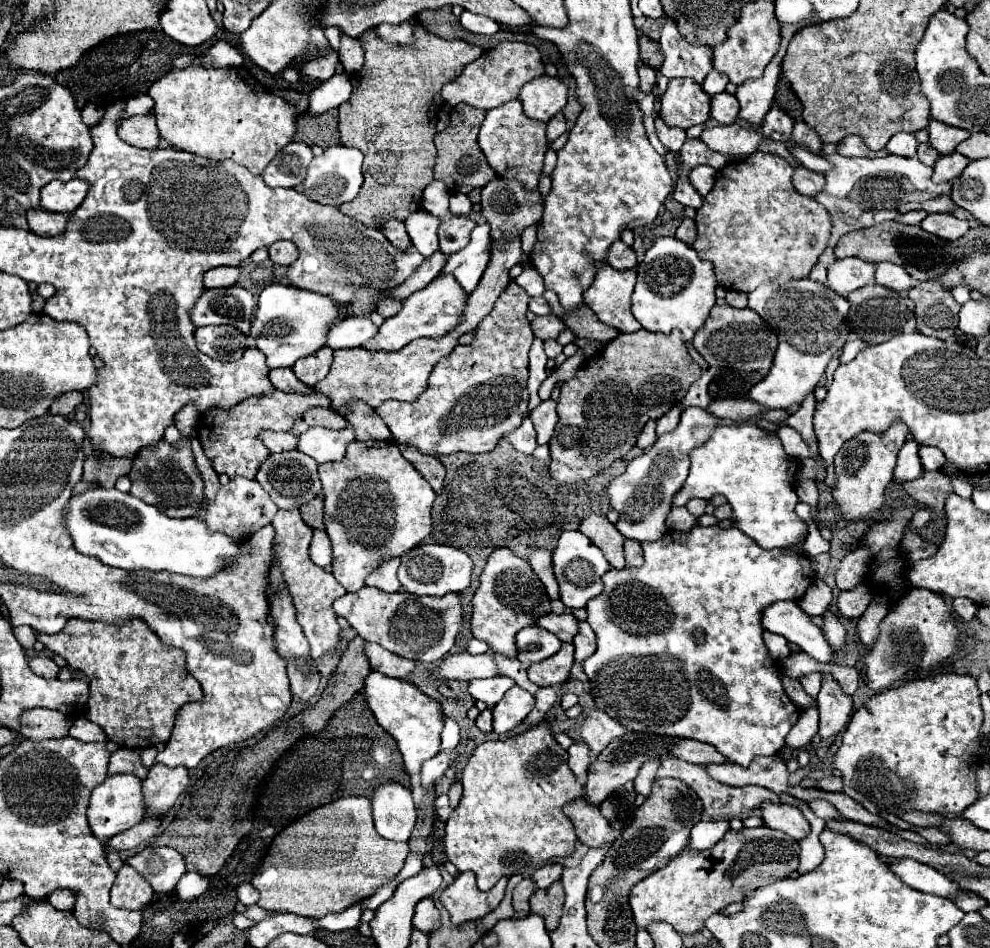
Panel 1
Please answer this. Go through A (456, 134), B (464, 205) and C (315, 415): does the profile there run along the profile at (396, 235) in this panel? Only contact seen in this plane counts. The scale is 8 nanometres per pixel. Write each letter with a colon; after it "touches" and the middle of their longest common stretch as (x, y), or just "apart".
A: apart
B: apart
C: apart

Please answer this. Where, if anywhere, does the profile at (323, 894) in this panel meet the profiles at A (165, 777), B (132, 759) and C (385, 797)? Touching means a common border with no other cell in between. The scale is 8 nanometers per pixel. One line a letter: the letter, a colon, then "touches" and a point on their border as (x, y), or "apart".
A: apart
B: apart
C: touches (375, 828)

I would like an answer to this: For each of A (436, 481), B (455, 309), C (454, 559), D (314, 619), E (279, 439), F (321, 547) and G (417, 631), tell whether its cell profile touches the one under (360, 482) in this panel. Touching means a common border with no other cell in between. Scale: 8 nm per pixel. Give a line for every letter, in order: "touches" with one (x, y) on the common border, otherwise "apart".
A: touches (417, 470)
B: apart
C: touches (410, 549)
D: touches (339, 582)
E: apart
F: touches (331, 545)
G: touches (357, 590)

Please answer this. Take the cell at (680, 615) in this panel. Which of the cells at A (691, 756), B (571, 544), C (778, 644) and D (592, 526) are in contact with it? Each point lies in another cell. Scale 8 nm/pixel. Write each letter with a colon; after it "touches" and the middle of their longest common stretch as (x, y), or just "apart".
A: touches (705, 742)
B: touches (601, 588)
C: touches (767, 648)
D: touches (617, 568)

